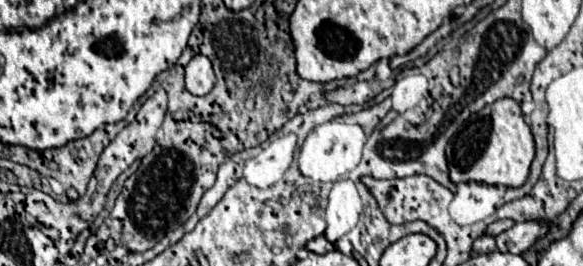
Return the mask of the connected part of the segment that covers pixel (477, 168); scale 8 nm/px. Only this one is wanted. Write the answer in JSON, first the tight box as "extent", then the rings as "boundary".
{"extent":[447,97,535,187],"boundary":[[[509,97],[497,99],[495,103],[485,105],[477,115],[473,115],[451,139],[447,147],[449,179],[453,183],[477,181],[485,185],[521,187],[527,181],[533,157],[535,141],[529,125],[523,121],[519,103]]]}

